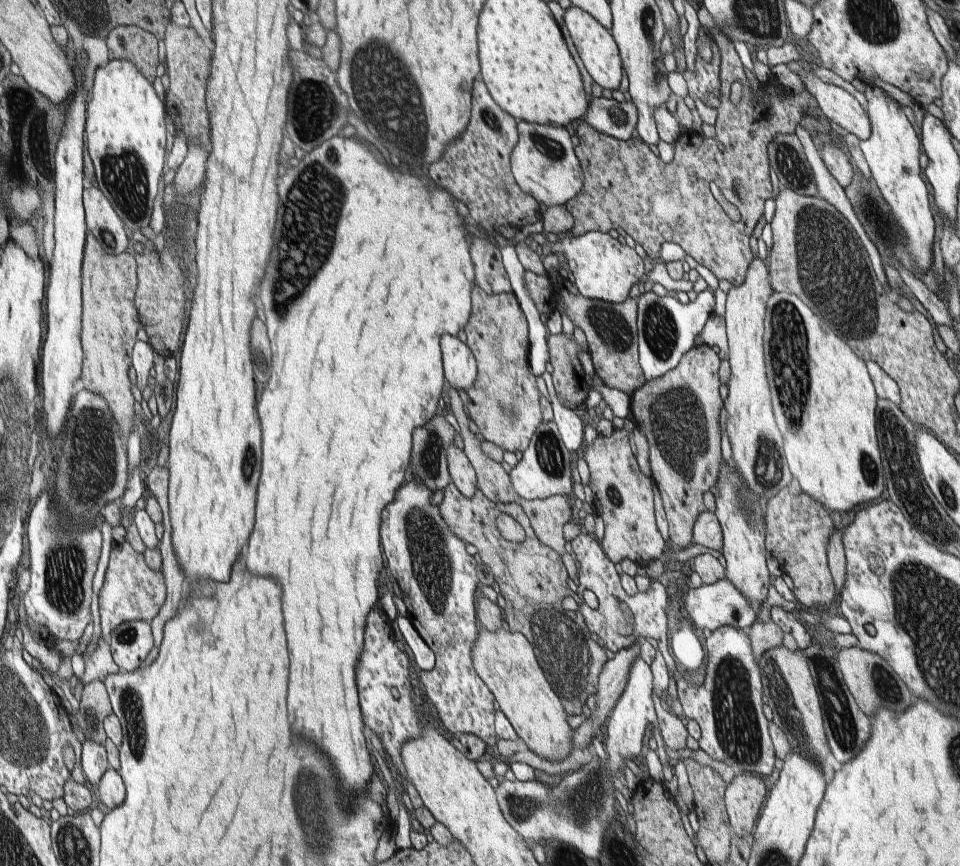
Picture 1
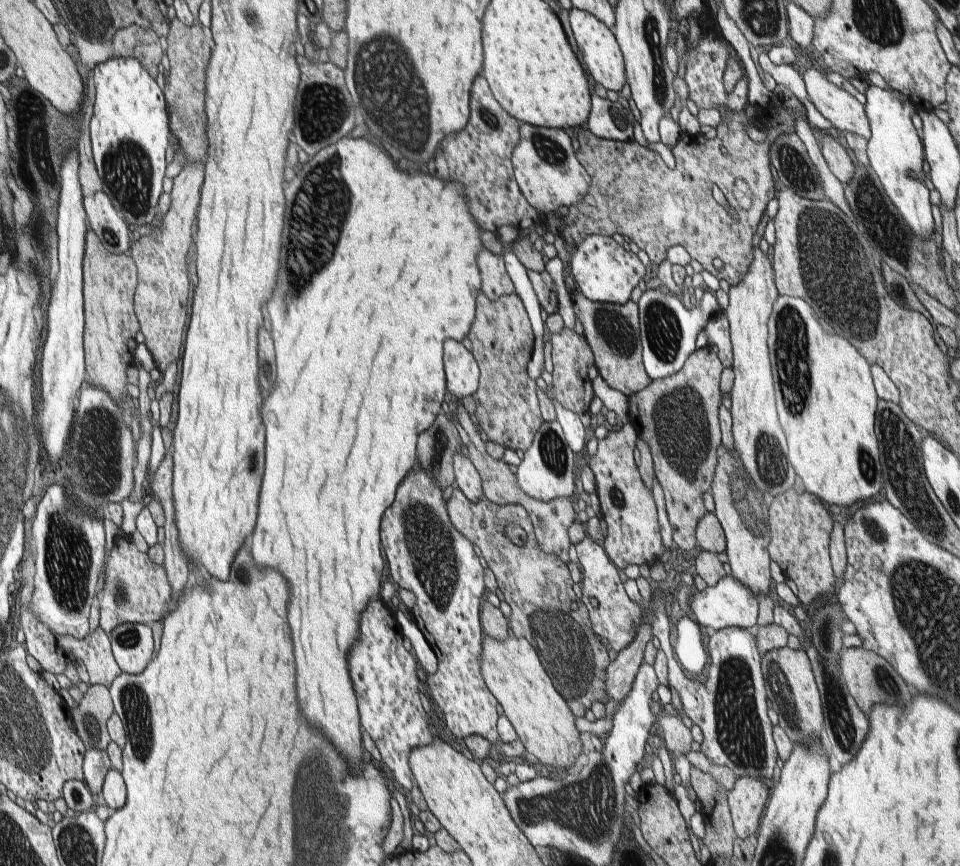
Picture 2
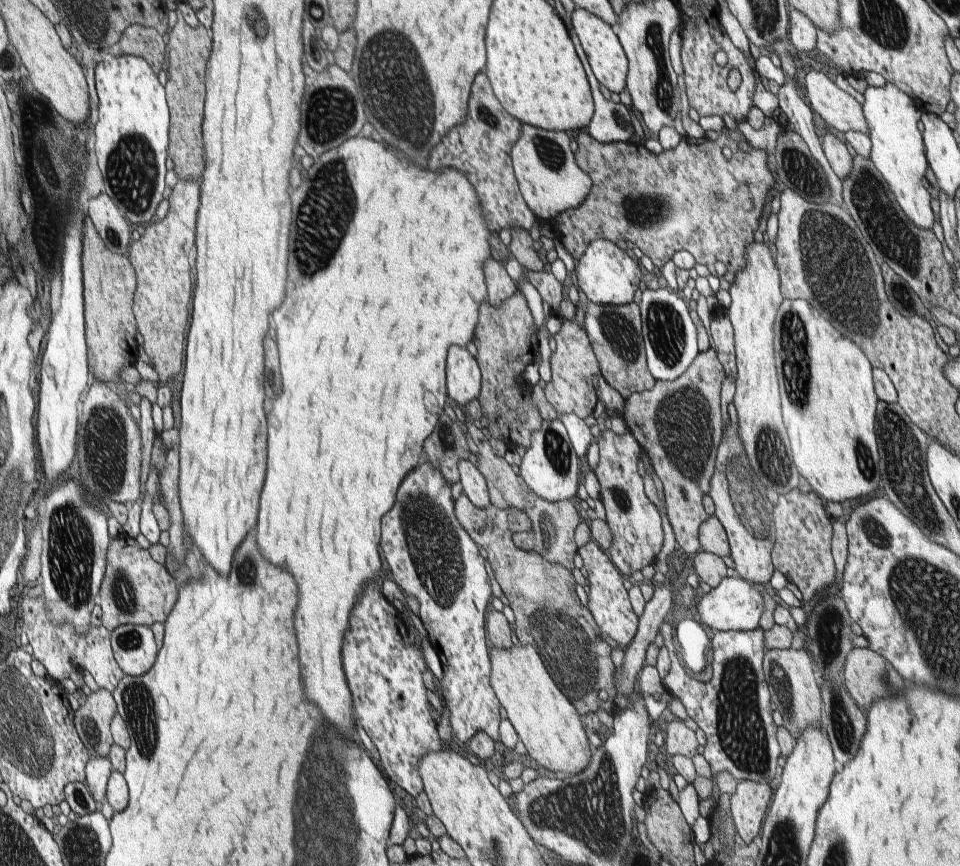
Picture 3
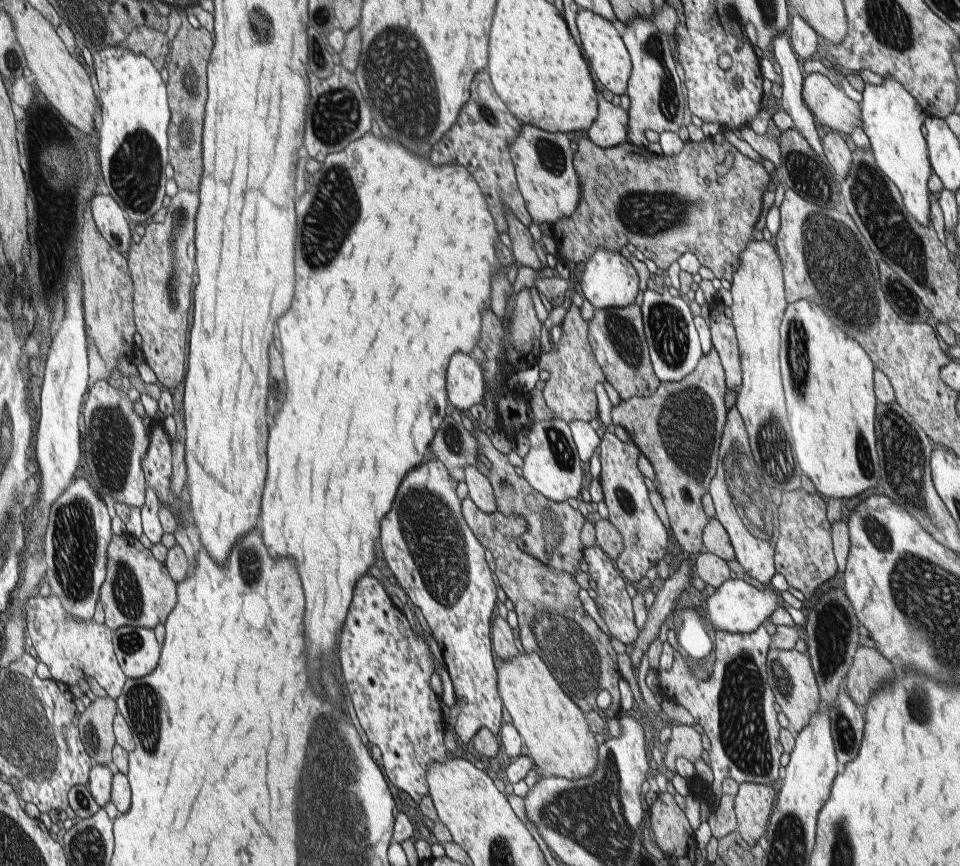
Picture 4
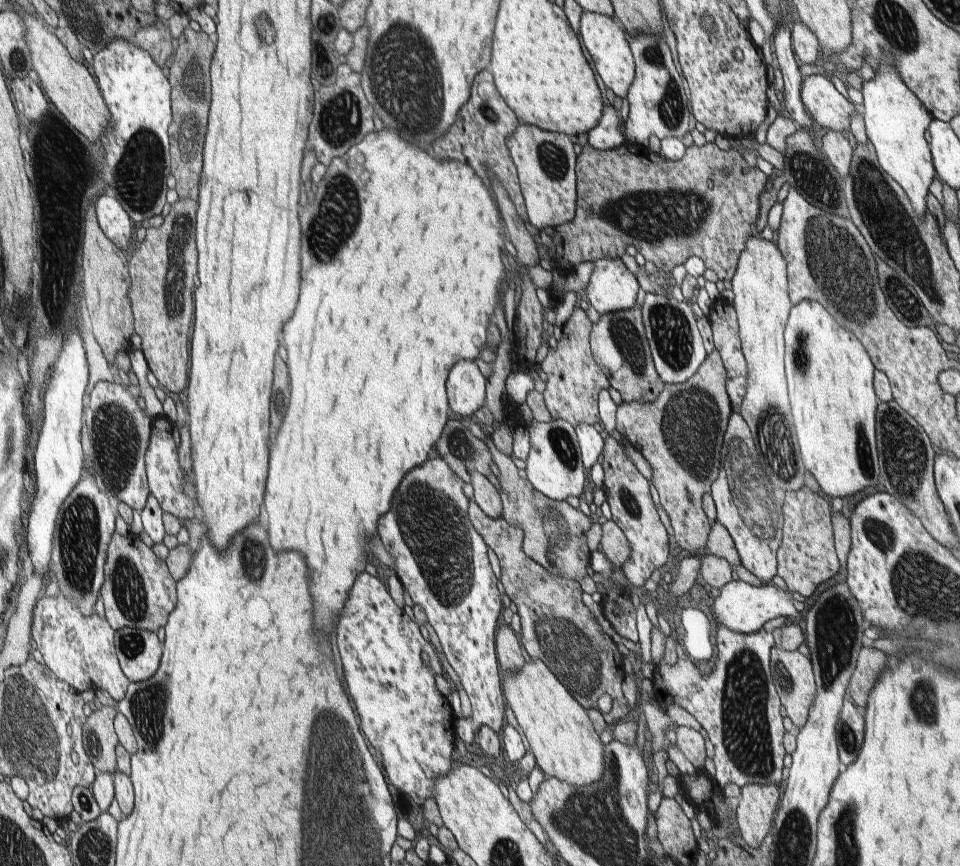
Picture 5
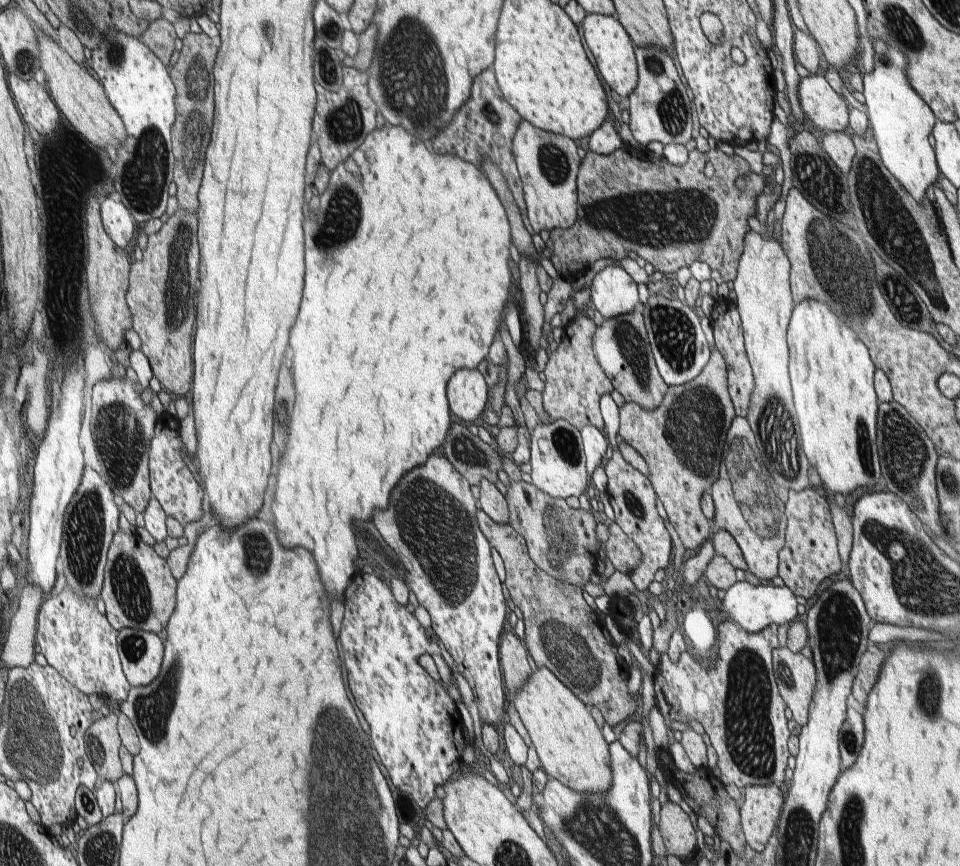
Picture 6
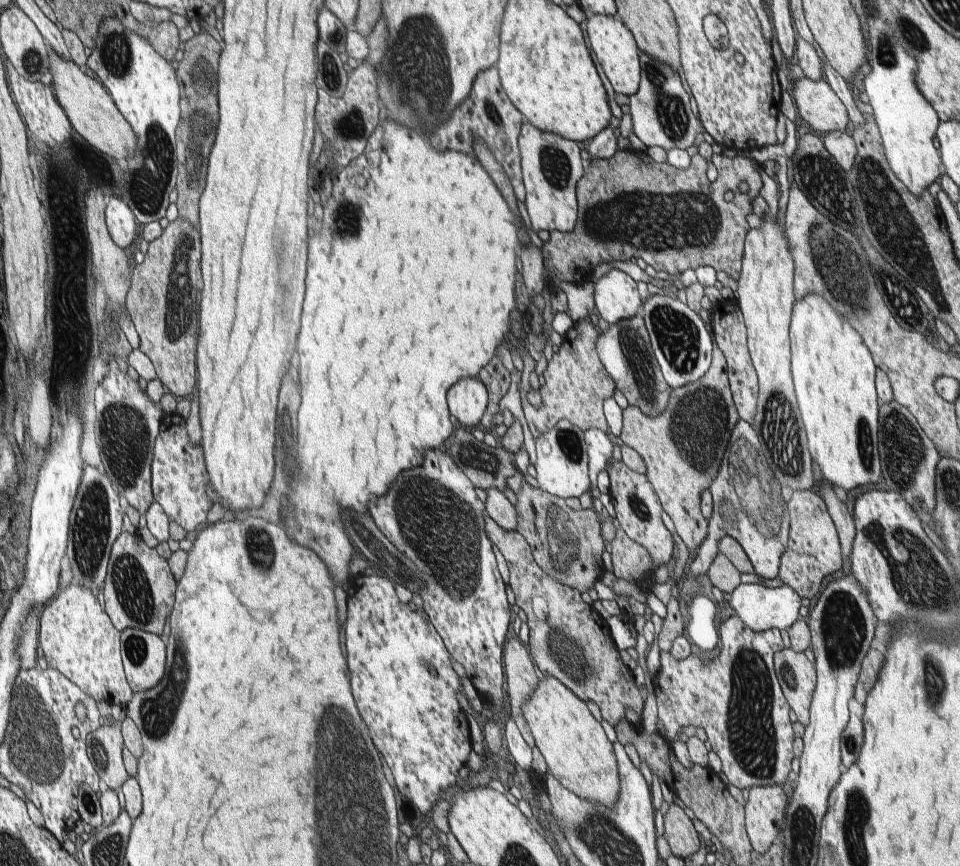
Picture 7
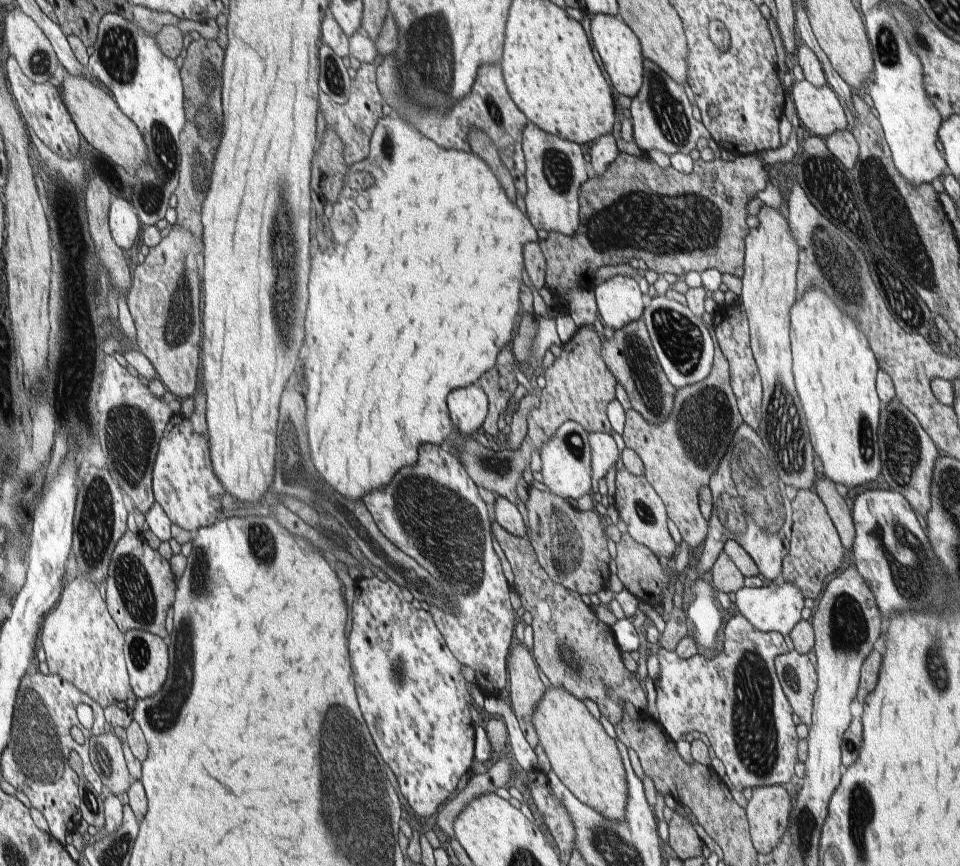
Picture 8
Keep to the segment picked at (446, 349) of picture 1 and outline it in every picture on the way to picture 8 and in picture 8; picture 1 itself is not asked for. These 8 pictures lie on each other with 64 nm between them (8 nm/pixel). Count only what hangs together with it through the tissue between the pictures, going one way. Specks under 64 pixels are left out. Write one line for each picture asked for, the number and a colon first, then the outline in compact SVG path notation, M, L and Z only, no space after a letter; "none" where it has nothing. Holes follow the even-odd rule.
2: M447 340L443 344L443 366L447 368L447 390L453 400L473 396L479 388L479 364L475 354L465 350L461 342Z
3: M449 346L449 354L447 354L447 394L449 394L449 402L457 404L457 410L461 412L461 406L473 398L477 398L481 394L481 370L477 360L459 346Z
4: M455 352L447 366L447 398L455 414L461 416L469 406L481 402L485 394L485 378L479 362L471 354Z
5: M459 360L453 364L447 378L447 402L453 416L471 416L479 406L485 404L483 388L487 378L481 374L477 362Z
6: M469 368L457 370L451 376L449 386L447 386L447 402L451 402L451 414L455 414L457 420L463 424L475 422L479 418L481 410L487 406L487 388L489 386L477 368L475 370L469 370Z
7: M461 378L449 388L447 406L451 406L451 416L457 420L457 426L479 428L481 416L487 410L487 388L475 378Z
8: M471 384L459 390L453 390L447 398L447 406L451 408L451 422L455 422L457 430L461 434L475 436L475 432L479 432L485 422L489 400L483 388L479 388L477 384Z

